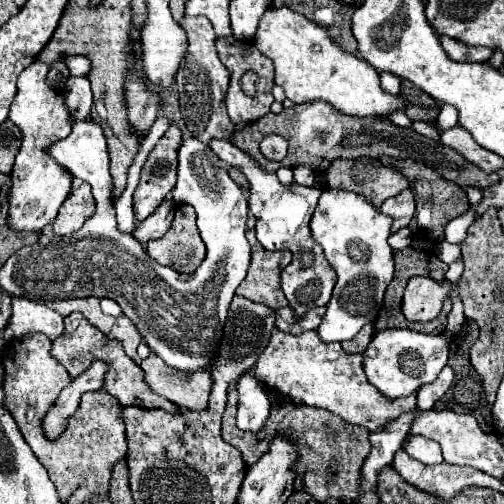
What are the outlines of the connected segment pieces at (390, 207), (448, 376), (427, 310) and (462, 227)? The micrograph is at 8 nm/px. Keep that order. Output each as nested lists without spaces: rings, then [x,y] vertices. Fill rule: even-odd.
[[[403,190],[401,194],[397,196],[391,196],[387,198],[379,212],[387,214],[393,218],[393,226],[391,226],[391,232],[397,232],[405,226],[409,226],[411,218],[413,218],[413,212],[415,212],[415,200],[413,200],[413,192],[411,190]]]
[[[445,366],[445,368],[439,372],[439,376],[437,376],[435,382],[431,382],[431,384],[419,388],[419,394],[417,394],[417,404],[419,404],[419,408],[433,408],[433,404],[449,390],[451,382],[453,382],[453,370],[451,370],[449,366]]]
[[[415,276],[405,288],[401,312],[407,320],[429,322],[441,312],[443,300],[451,298],[453,286],[449,280],[437,282],[429,276]]]
[[[469,206],[469,210],[461,216],[457,216],[455,220],[451,220],[447,226],[445,226],[445,240],[447,242],[453,242],[453,244],[461,244],[461,240],[465,238],[467,234],[467,228],[469,224],[475,220],[475,208]]]

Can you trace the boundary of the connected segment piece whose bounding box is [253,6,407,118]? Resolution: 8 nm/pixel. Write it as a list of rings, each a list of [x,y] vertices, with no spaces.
[[[287,6],[273,8],[263,14],[253,44],[273,60],[275,84],[285,90],[285,96],[293,104],[323,100],[349,116],[379,118],[387,118],[389,114],[407,108],[407,100],[401,94],[387,94],[381,88],[379,72],[367,60],[343,52],[331,42],[329,34],[321,26]]]

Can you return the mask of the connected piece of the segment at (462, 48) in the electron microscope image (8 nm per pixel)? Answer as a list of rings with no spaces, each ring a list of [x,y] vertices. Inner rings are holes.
[[[441,34],[441,44],[445,48],[445,52],[453,58],[453,60],[459,60],[459,62],[485,62],[491,58],[491,48],[485,48],[485,46],[469,46],[469,44],[463,44],[461,40],[455,40],[451,36],[445,36]]]

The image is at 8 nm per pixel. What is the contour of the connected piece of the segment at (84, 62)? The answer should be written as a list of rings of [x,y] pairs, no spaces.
[[[67,56],[65,60],[71,76],[87,76],[91,72],[91,60],[85,56]]]

